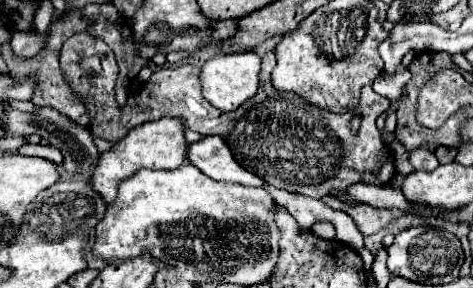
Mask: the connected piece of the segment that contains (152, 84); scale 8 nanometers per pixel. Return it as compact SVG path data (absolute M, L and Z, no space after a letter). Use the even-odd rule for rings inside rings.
M88 32L74 34L70 40L64 42L60 54L60 64L64 68L66 80L76 94L86 98L88 110L92 112L90 130L98 138L118 142L134 126L170 116L180 118L182 122L186 122L186 126L190 126L202 136L222 136L240 166L244 166L248 172L252 170L268 184L288 190L292 194L302 194L310 198L322 198L326 194L332 194L338 200L354 206L356 202L350 200L346 194L348 186L356 182L388 186L396 172L394 156L392 150L382 142L376 120L390 108L390 100L376 94L370 86L364 86L360 104L354 110L362 116L360 134L350 134L350 118L354 114L322 112L314 104L292 92L274 90L270 84L270 72L274 68L274 62L274 48L266 50L260 68L260 88L254 98L250 98L232 112L220 112L210 102L206 102L206 98L202 98L198 82L200 68L194 64L182 64L180 68L164 68L154 72L136 96L132 96L124 106L118 106L114 98L113 82L117 79L119 68L112 50L102 44L100 38L90 36ZM86 48L88 56L100 58L100 74L88 74L84 68L80 68L78 60L82 58L82 54L86 54Z

